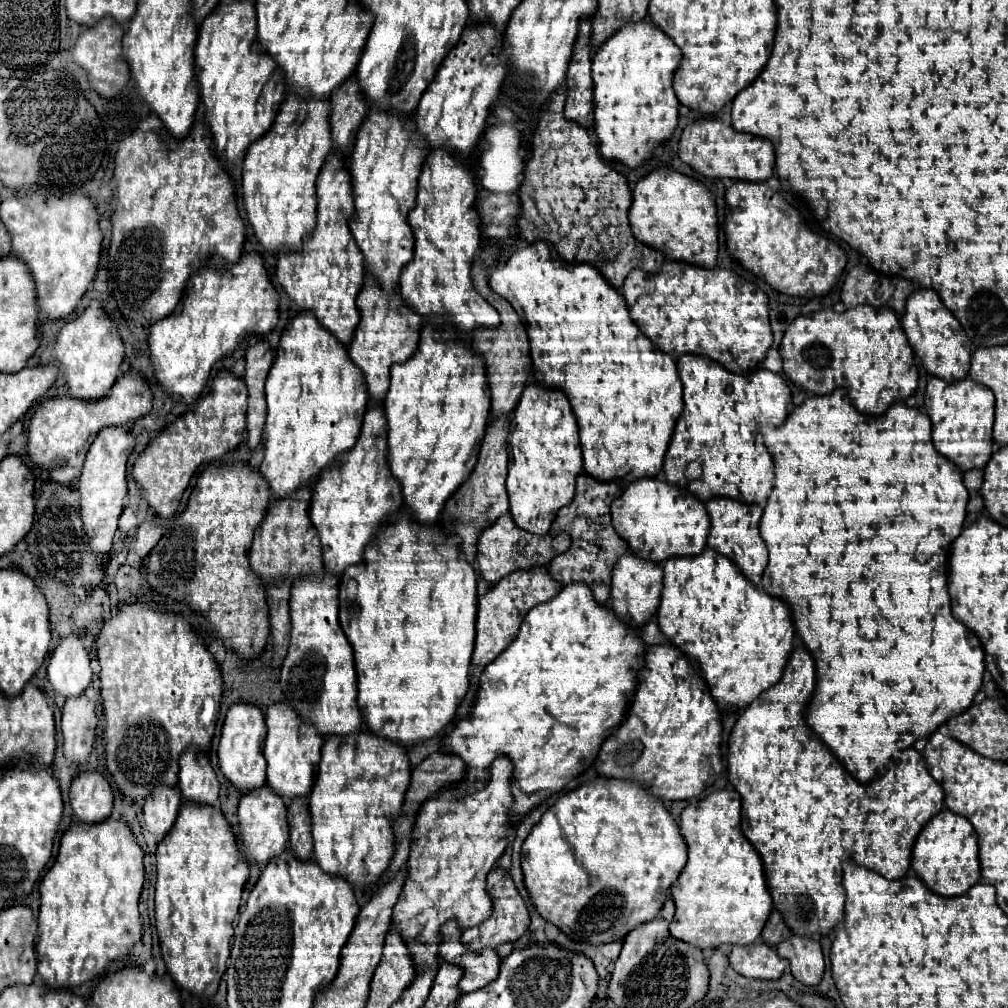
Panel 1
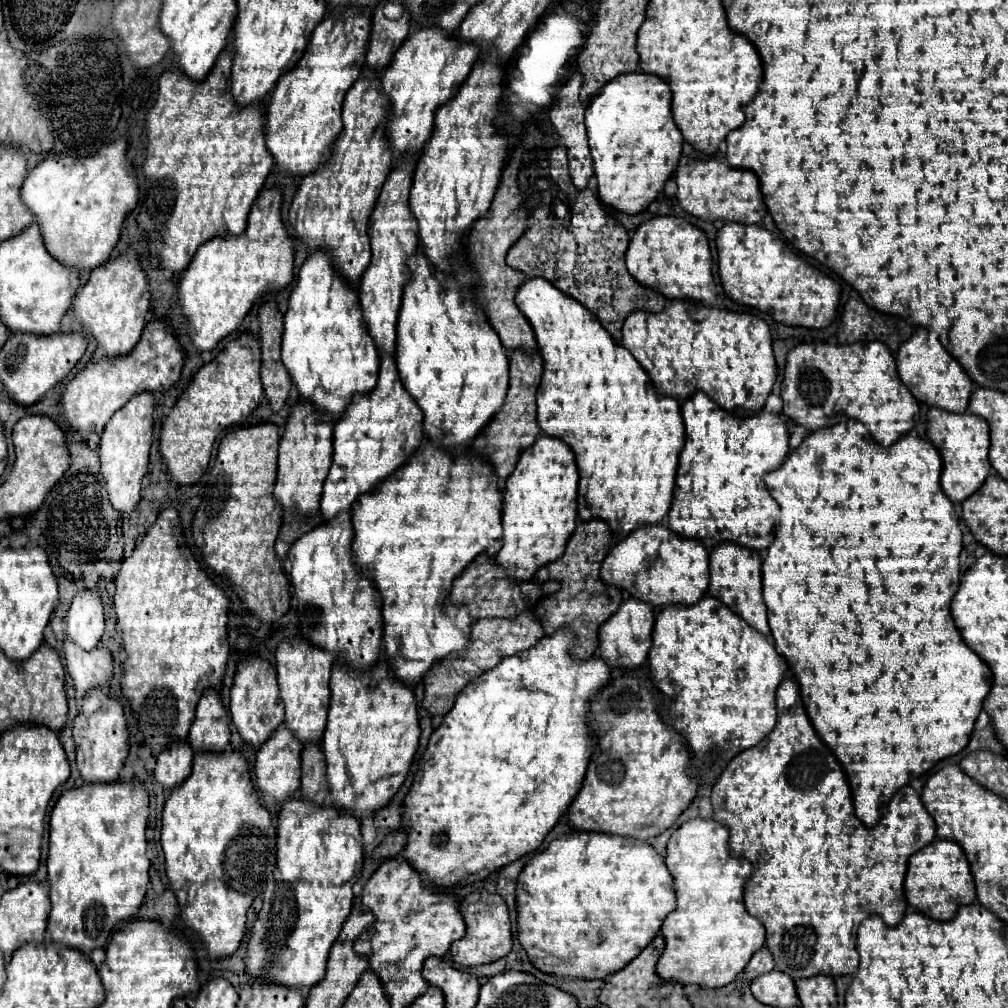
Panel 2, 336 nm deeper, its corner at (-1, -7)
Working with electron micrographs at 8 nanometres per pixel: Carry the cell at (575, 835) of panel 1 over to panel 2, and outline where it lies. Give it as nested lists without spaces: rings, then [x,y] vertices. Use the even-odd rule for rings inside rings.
[[[574,830],[566,838],[552,840],[542,852],[538,852],[520,872],[518,884],[516,884],[516,904],[518,904],[518,940],[524,946],[524,950],[530,956],[530,962],[548,974],[556,974],[562,978],[604,978],[612,972],[626,966],[630,960],[634,960],[660,932],[662,920],[676,908],[676,896],[674,896],[674,878],[664,864],[664,858],[654,850],[652,844],[630,838],[630,836],[618,836],[618,834],[604,834],[604,832],[578,832]]]

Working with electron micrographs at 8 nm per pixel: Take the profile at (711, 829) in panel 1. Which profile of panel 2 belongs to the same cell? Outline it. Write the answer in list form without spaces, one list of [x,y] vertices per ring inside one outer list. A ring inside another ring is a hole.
[[[692,818],[692,820],[684,822],[680,828],[676,828],[674,834],[670,836],[670,840],[668,840],[666,866],[668,866],[668,870],[670,870],[672,876],[674,876],[674,890],[676,890],[676,900],[678,900],[678,904],[676,904],[676,910],[666,916],[666,920],[664,920],[664,924],[662,924],[662,930],[660,930],[662,936],[666,938],[666,948],[664,948],[664,954],[662,954],[660,960],[658,960],[656,972],[658,972],[660,978],[664,978],[664,980],[678,980],[678,982],[682,982],[682,984],[700,984],[700,986],[704,986],[704,988],[710,988],[710,986],[712,986],[712,988],[720,988],[720,986],[724,986],[724,984],[730,984],[730,982],[738,976],[738,972],[742,972],[742,970],[746,968],[746,964],[748,964],[748,960],[752,958],[752,954],[764,946],[764,926],[762,926],[754,916],[750,916],[750,914],[746,912],[746,908],[744,908],[744,886],[746,886],[746,882],[748,882],[750,874],[752,874],[752,864],[750,864],[748,860],[740,858],[740,856],[734,856],[734,854],[728,850],[728,836],[730,836],[728,826],[718,824],[716,820]]]

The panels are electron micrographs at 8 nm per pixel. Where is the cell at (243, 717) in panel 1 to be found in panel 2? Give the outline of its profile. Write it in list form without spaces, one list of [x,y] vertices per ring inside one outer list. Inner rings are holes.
[[[246,660],[238,666],[230,694],[230,716],[242,740],[252,748],[260,748],[280,726],[282,708],[276,688],[276,670],[266,660]]]

